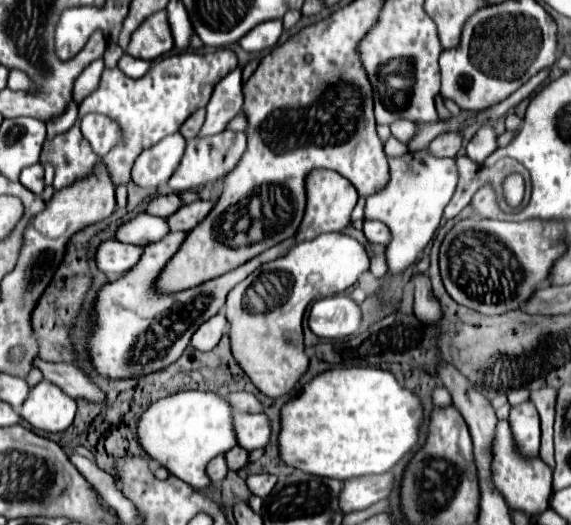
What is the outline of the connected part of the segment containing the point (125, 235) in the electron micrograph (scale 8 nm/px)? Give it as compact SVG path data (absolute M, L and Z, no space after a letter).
M140 213L118 227L114 233L114 239L120 243L132 243L132 245L148 245L152 241L160 241L160 237L168 235L166 219L152 217L148 213Z

